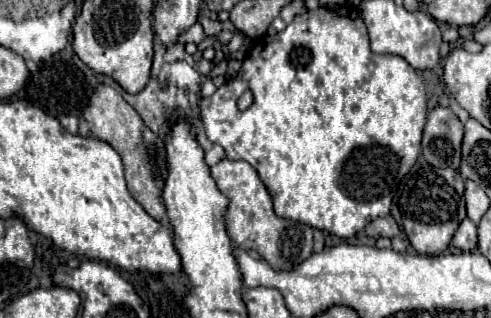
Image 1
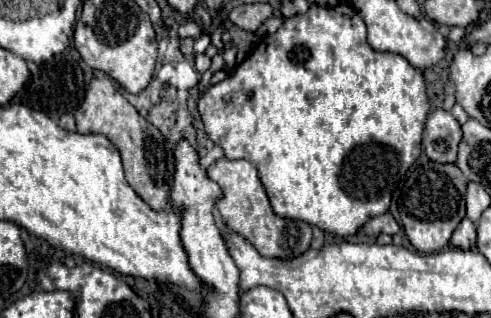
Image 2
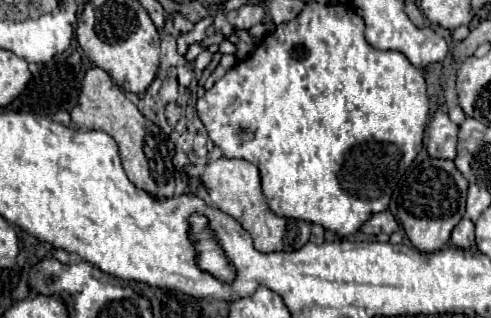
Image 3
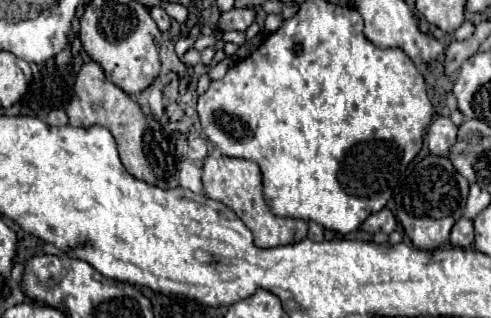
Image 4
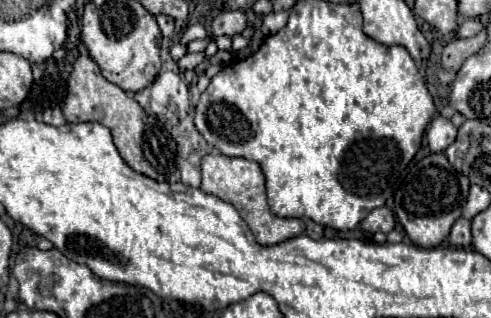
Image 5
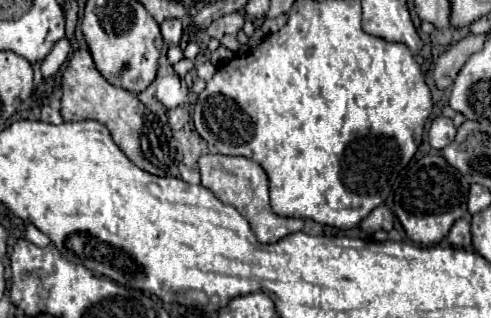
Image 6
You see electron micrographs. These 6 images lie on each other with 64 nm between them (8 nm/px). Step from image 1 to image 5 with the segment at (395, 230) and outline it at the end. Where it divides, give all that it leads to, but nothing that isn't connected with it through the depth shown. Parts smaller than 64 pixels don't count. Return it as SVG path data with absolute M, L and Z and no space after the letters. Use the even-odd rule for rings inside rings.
M386 206L375 209L366 216L366 220L360 224L362 230L374 234L374 232L382 231L389 233L395 228L396 219L393 212Z

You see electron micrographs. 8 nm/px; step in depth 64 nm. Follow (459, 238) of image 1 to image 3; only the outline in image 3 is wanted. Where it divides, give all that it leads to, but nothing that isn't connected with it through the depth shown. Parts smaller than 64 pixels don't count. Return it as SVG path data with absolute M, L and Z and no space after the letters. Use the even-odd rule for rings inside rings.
M462 218L460 224L452 230L452 240L454 246L458 248L472 248L474 246L474 224L468 218Z

